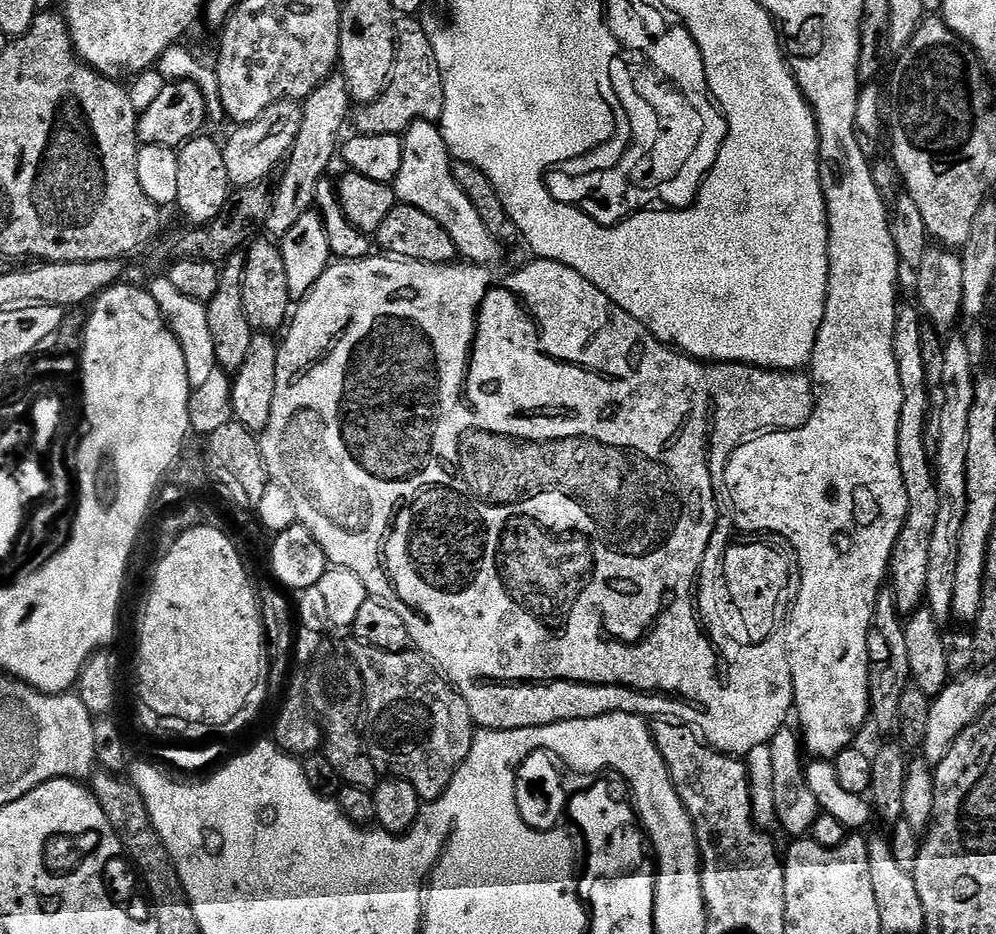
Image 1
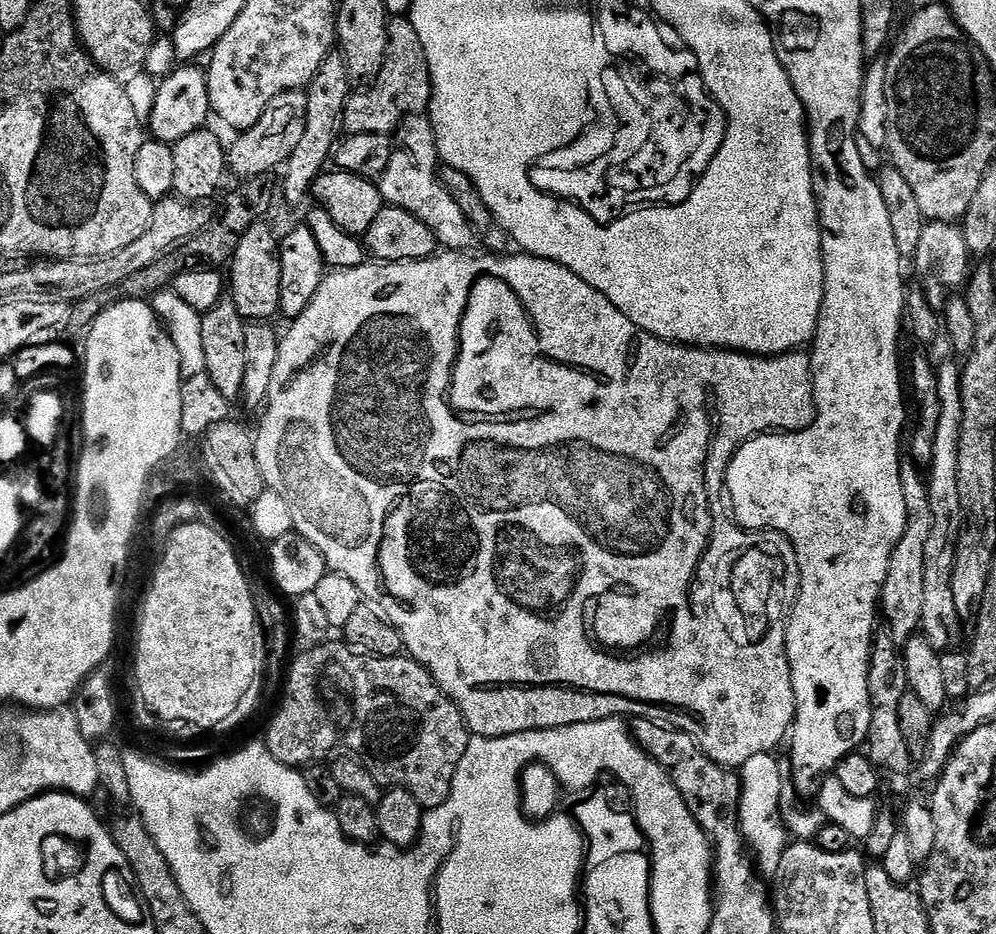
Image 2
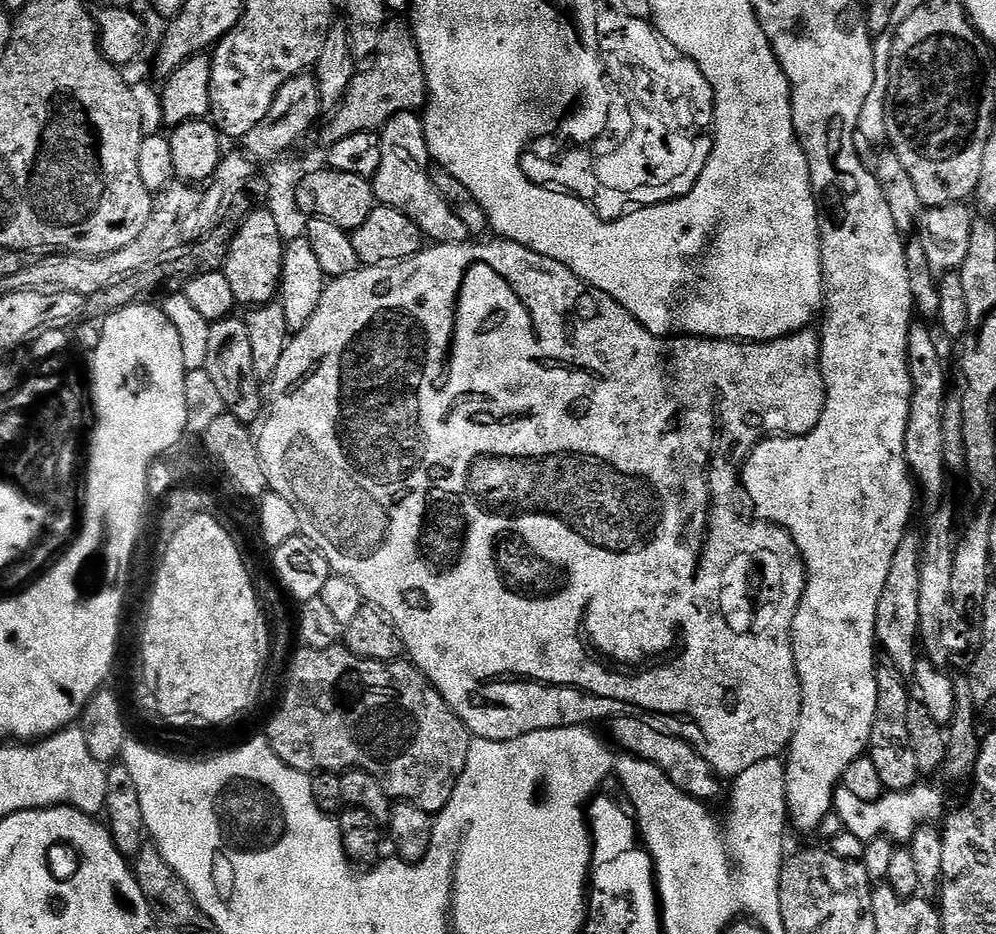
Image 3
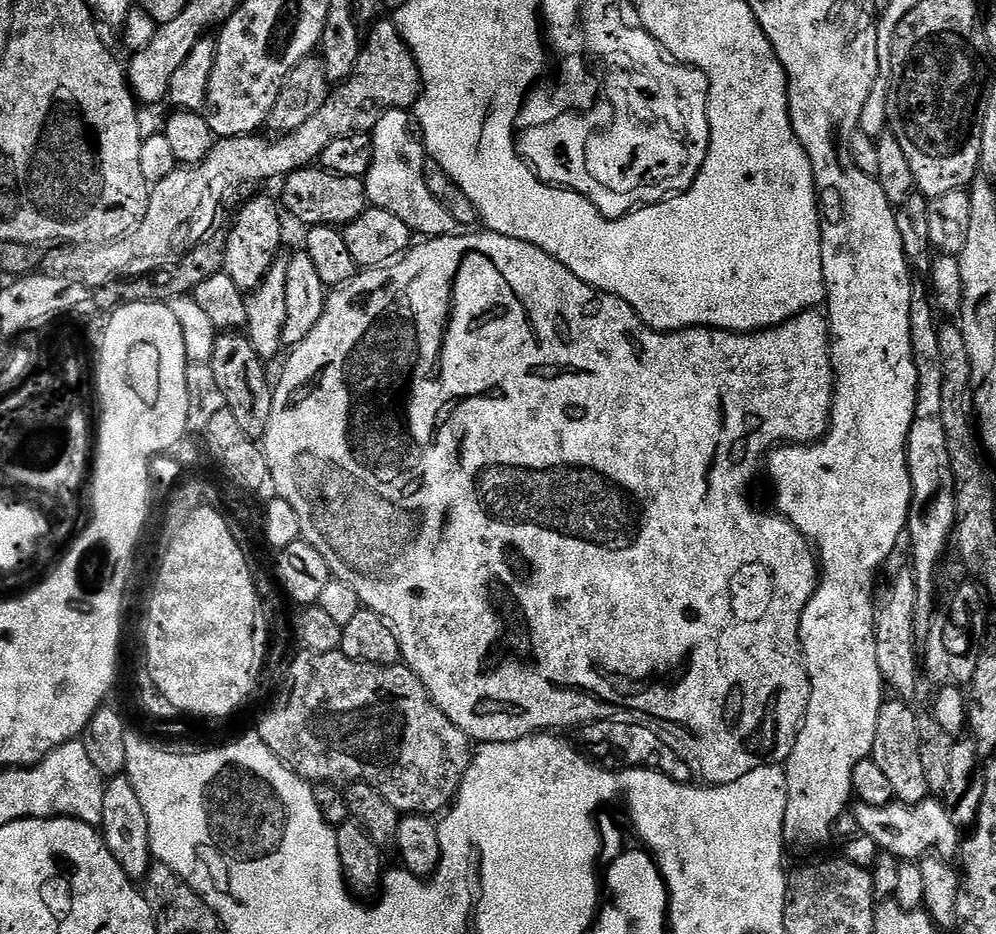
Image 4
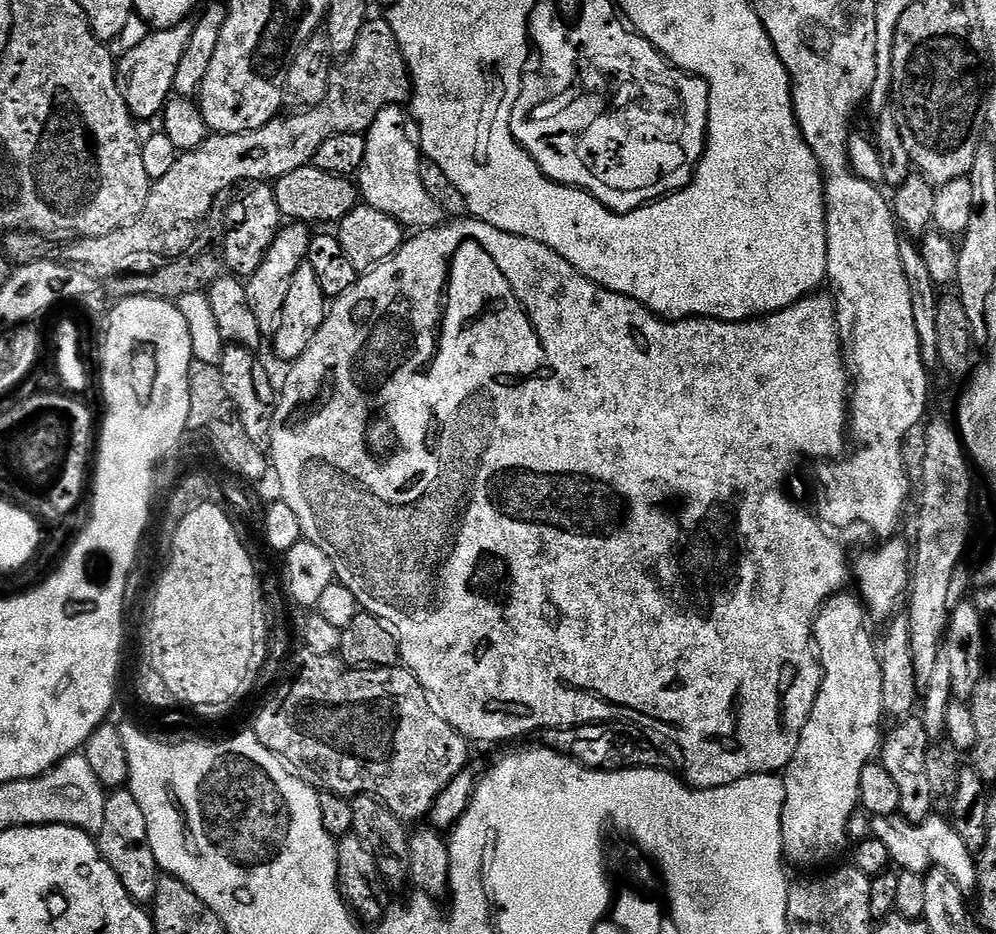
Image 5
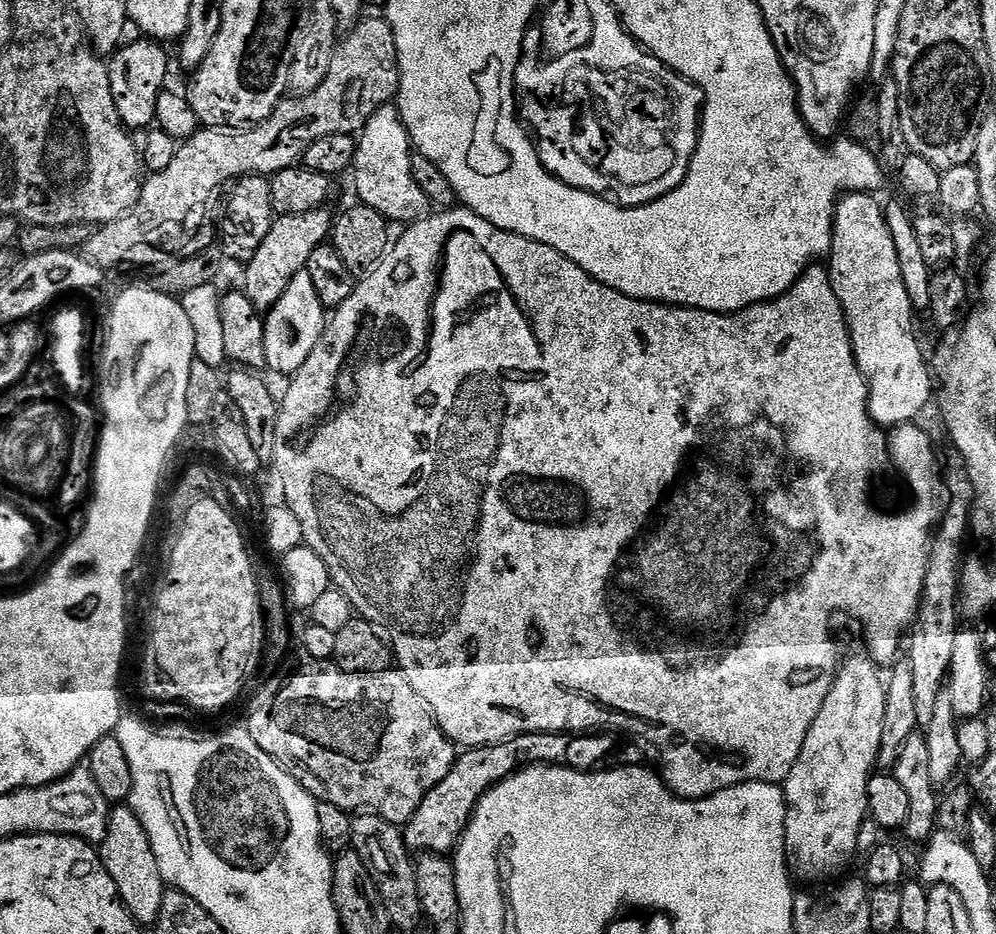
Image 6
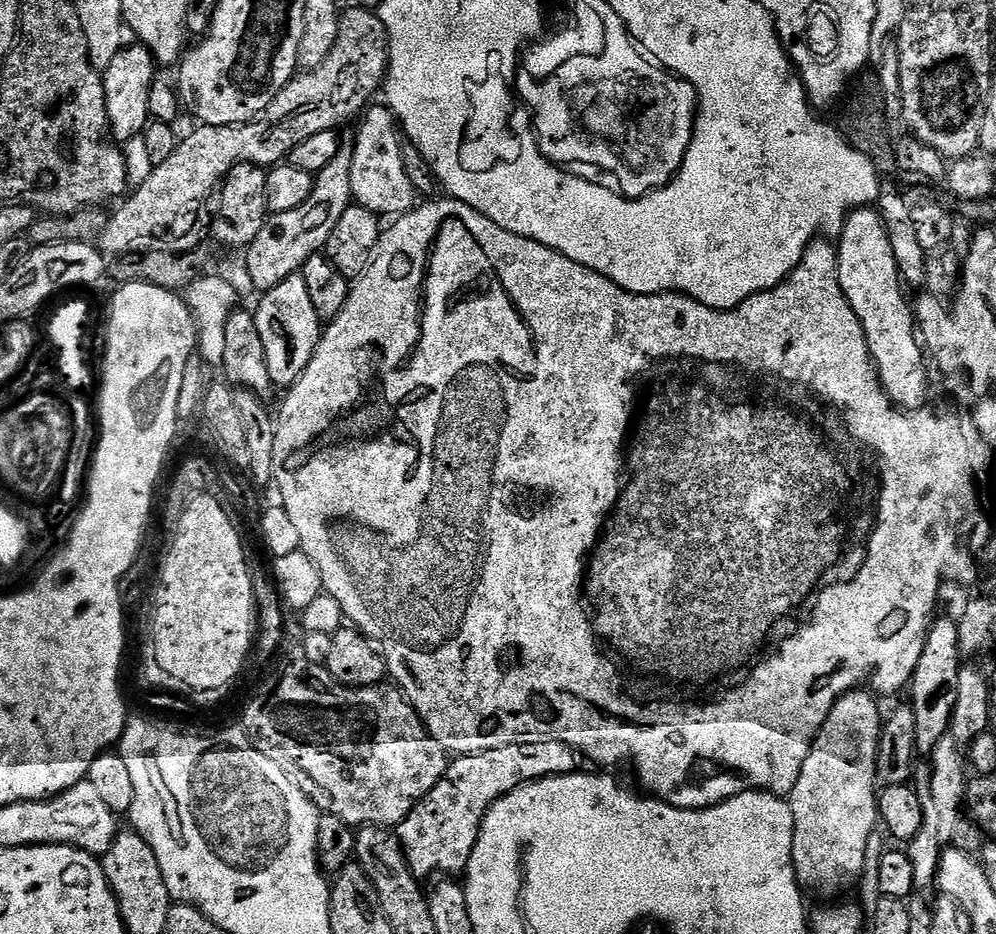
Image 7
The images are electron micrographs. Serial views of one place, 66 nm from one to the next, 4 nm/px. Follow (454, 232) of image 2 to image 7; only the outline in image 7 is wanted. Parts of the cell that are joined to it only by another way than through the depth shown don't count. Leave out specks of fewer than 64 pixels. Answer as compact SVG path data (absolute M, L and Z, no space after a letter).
M369 107L363 113L359 121L360 133L357 134L356 140L354 139L350 166L352 198L366 210L375 212L377 217L405 216L417 207L418 199L416 200L416 188L412 185L412 176L404 165L404 148L400 145L402 132L391 108L376 107Z

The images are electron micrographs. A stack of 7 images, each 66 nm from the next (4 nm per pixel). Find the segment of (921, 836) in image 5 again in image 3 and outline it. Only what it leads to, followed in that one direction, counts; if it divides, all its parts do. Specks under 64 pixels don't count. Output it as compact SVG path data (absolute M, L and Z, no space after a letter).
M918 782L906 792L885 791L874 802L862 802L862 798L850 794L850 790L841 786L836 789L834 812L842 818L845 831L865 842L886 836L897 845L904 846L915 838L918 829L935 825L946 812L943 794L934 785L924 783Z

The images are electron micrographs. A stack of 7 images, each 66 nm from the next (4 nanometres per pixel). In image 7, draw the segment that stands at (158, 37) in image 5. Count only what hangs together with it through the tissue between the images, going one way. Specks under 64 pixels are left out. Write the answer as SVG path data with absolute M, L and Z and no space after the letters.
M139 42L129 43L121 48L118 54L114 54L110 66L103 69L106 106L108 107L108 127L113 141L125 142L134 139L135 136L141 135L144 129L148 127L150 123L150 115L148 113L150 110L150 92L153 84L158 80L156 71L158 71L158 65L156 59L152 56L152 51Z

